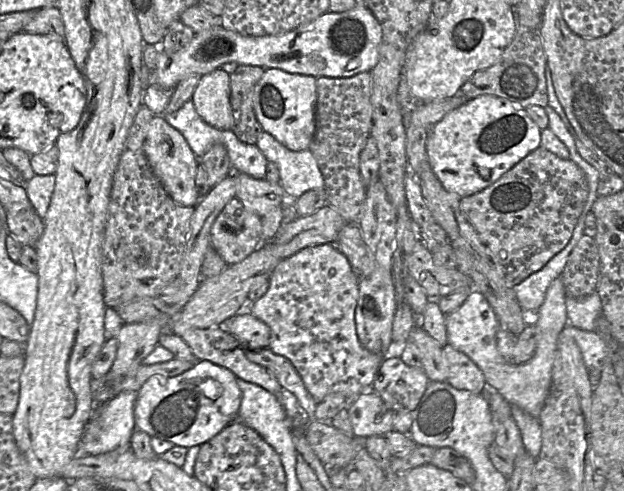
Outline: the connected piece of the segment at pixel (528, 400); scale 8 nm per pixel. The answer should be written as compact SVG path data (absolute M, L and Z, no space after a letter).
M560 276L549 285L545 299L536 313L527 314L532 316L532 324L537 332L537 344L533 356L525 363L509 363L499 353L496 343L498 319L485 295L477 290L471 290L459 308L446 314L446 344L472 360L483 373L491 390L496 390L511 405L538 419L551 385L557 339L568 324L566 295Z

